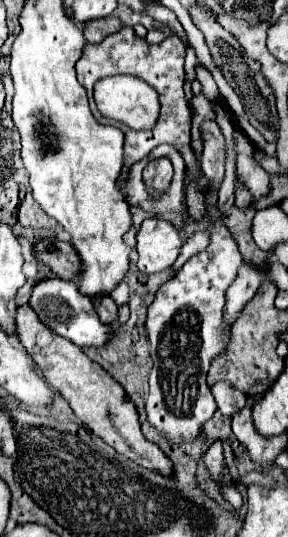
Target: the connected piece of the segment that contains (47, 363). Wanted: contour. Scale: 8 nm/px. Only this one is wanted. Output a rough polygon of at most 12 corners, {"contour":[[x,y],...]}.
{"contour":[[24,304],[16,336],[76,418],[160,476],[126,390]]}

